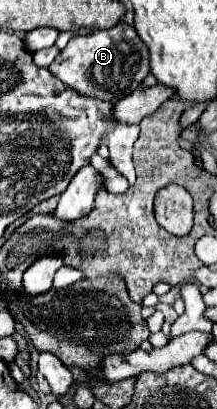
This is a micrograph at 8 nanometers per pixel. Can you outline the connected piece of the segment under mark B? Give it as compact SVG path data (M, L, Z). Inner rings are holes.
M118 23L108 31L94 31L90 35L72 37L66 49L62 49L62 53L58 53L58 57L50 63L48 71L70 89L114 105L120 101L120 97L132 93L150 73L148 47L140 41L138 33L130 25Z

